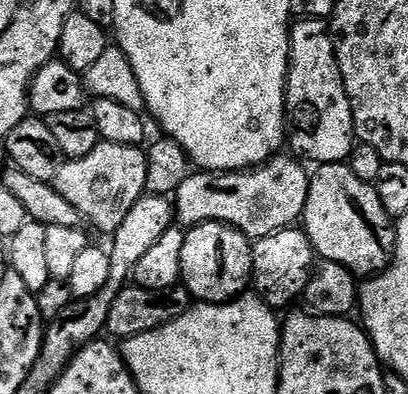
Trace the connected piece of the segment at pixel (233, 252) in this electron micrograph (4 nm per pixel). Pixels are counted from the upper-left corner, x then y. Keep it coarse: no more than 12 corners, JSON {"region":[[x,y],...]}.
{"region":[[227,224],[186,229],[181,284],[225,304],[251,284],[252,241]]}

